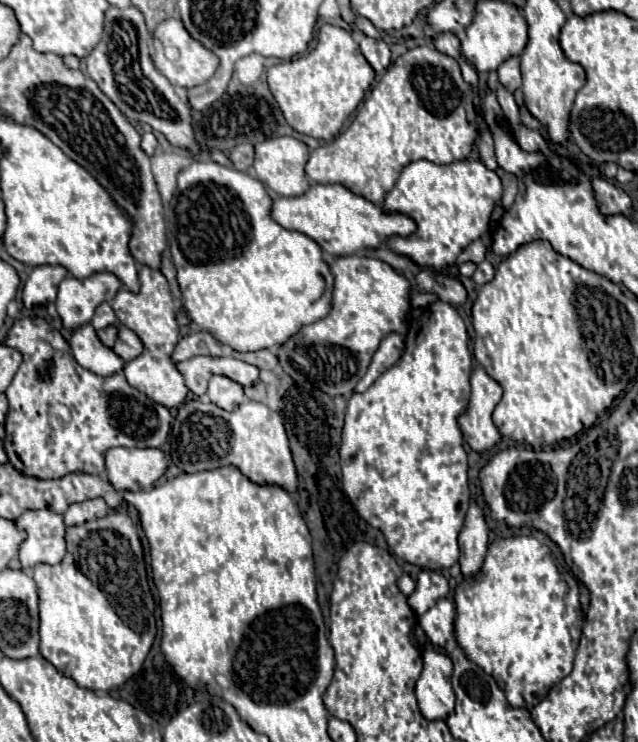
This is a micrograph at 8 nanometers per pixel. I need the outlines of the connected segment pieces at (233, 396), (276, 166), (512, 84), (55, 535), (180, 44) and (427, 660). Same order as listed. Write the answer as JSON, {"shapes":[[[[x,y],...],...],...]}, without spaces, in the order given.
{"shapes":[[[[214,375],[208,381],[208,397],[214,405],[222,407],[224,411],[234,411],[246,399],[242,385],[224,375]]],[[[274,137],[266,139],[262,143],[256,143],[256,159],[254,159],[254,171],[256,177],[274,193],[284,195],[284,197],[298,197],[308,191],[310,183],[304,173],[304,165],[310,159],[310,149],[306,143],[294,139],[294,137]]],[[[510,57],[508,61],[504,61],[498,67],[498,79],[500,79],[500,83],[504,85],[506,91],[514,93],[520,87],[520,83],[522,83],[522,77],[520,77],[520,59],[518,57]]],[[[48,509],[26,511],[16,525],[28,533],[20,547],[22,569],[32,569],[38,563],[60,563],[66,553],[64,517]]],[[[166,19],[156,27],[156,31],[154,31],[154,61],[156,61],[156,69],[162,75],[166,75],[172,85],[180,85],[186,89],[206,83],[220,65],[218,57],[210,49],[206,49],[200,41],[194,39],[186,31],[186,27],[180,19]]],[[[428,643],[422,653],[422,659],[424,669],[416,681],[418,707],[428,721],[444,721],[450,711],[454,711],[456,701],[454,691],[450,687],[450,657]]]]}

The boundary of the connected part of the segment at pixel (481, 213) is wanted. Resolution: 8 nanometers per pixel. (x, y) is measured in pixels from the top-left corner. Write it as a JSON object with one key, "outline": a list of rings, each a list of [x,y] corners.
{"outline":[[[426,159],[412,161],[410,165],[406,165],[402,169],[394,189],[386,195],[384,211],[410,215],[416,221],[418,229],[410,237],[392,237],[392,239],[388,239],[388,245],[396,253],[412,257],[412,261],[416,261],[422,267],[434,267],[434,269],[448,267],[448,265],[452,265],[456,261],[456,257],[472,241],[482,237],[482,233],[488,229],[490,215],[492,215],[494,207],[500,203],[500,199],[502,199],[502,181],[496,175],[496,171],[490,171],[482,161],[462,159],[462,161],[448,163],[448,165],[436,165],[436,163],[426,161]]]}

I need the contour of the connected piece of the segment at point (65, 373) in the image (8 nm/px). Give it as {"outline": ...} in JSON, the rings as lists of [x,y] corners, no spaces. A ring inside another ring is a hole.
{"outline":[[[18,319],[6,339],[6,345],[16,347],[24,361],[20,369],[16,371],[12,383],[6,389],[10,409],[6,415],[6,441],[12,443],[12,449],[16,457],[20,459],[22,467],[20,471],[30,477],[38,479],[60,479],[62,475],[68,475],[72,471],[86,471],[104,475],[106,467],[100,457],[112,449],[112,447],[162,447],[170,433],[170,421],[172,415],[166,407],[154,403],[138,389],[130,387],[126,377],[122,373],[100,377],[90,371],[90,383],[84,383],[84,379],[78,375],[76,359],[70,351],[70,345],[64,341],[64,337],[54,331],[44,319]],[[62,405],[68,409],[70,419],[64,419],[58,409]]]}

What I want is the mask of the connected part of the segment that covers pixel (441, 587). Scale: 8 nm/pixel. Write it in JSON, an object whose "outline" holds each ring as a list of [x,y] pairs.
{"outline":[[[420,571],[416,577],[416,589],[408,595],[408,605],[416,617],[422,617],[440,597],[446,597],[448,591],[450,587],[444,575]]]}

